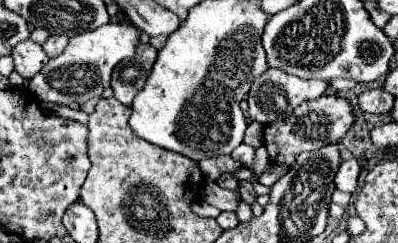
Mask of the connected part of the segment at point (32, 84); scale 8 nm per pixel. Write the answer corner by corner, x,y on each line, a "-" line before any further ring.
105,24
93,32
81,32
77,36
73,36
67,44
67,48
63,50
63,54
59,54
57,58
49,60
41,72
35,74
33,80
29,80
29,92
41,100
41,102
53,102
53,104
83,104
89,98
101,98
101,92
109,86
111,80
111,72
113,68
125,60
131,58
135,54
135,44
139,42
139,30
133,24

